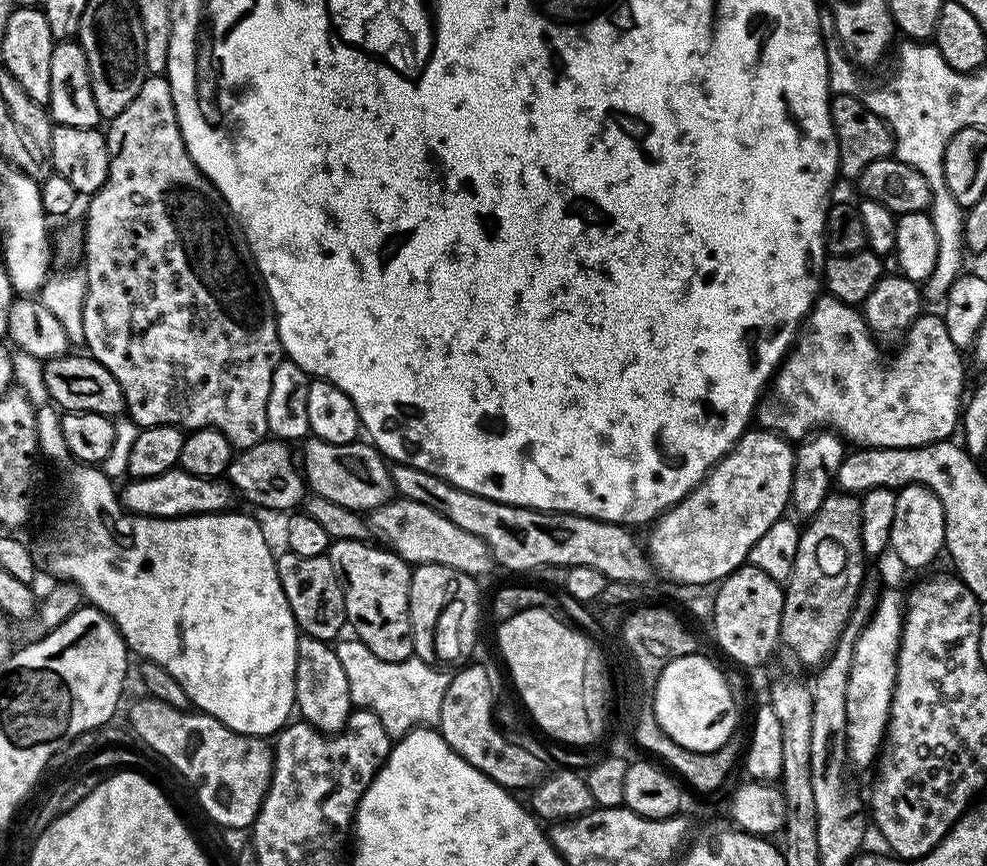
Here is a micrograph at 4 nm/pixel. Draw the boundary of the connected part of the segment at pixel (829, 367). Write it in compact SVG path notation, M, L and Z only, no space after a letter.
M821 295L805 316L783 364L756 403L755 423L789 442L803 441L817 430L831 430L849 445L861 448L917 448L949 439L961 423L966 388L964 392L964 360L960 357L963 355L950 342L943 315L921 314L904 334L900 353L893 360L884 361L879 350L859 307Z

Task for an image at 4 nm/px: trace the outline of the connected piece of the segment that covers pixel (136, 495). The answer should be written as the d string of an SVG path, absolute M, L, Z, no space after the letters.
M179 466L171 468L169 472L158 474L154 478L129 479L127 483L128 485L122 488L122 503L128 511L136 516L157 516L163 520L174 520L177 516L205 516L211 512L222 512L233 507L234 489L231 484L220 478L211 480L195 476Z

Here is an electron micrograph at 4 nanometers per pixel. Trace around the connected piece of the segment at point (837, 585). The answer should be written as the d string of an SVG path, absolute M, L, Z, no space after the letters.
M833 490L818 506L818 510L803 525L798 554L794 558L794 566L790 578L784 588L784 613L780 627L780 644L792 651L792 656L804 668L816 670L828 659L830 653L836 649L836 643L844 633L848 619L852 617L852 607L860 593L861 584L865 583L864 547L862 546L862 506L860 496Z

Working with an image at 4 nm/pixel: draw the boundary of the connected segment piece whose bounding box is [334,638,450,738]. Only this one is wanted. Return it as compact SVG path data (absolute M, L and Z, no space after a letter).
M340 638L335 641L334 647L338 654L338 662L342 662L342 670L346 670L346 682L350 682L350 698L356 708L365 708L374 714L386 726L389 736L399 738L416 728L430 728L440 723L442 714L442 698L446 698L446 690L450 679L449 673L443 667L427 664L424 660L409 658L402 662L386 662L378 658L361 640Z

